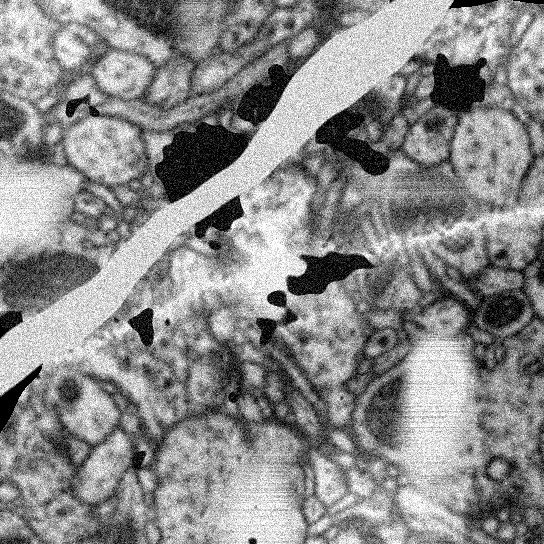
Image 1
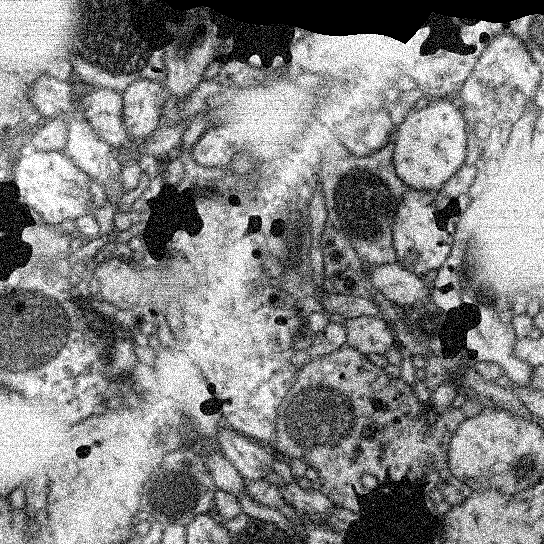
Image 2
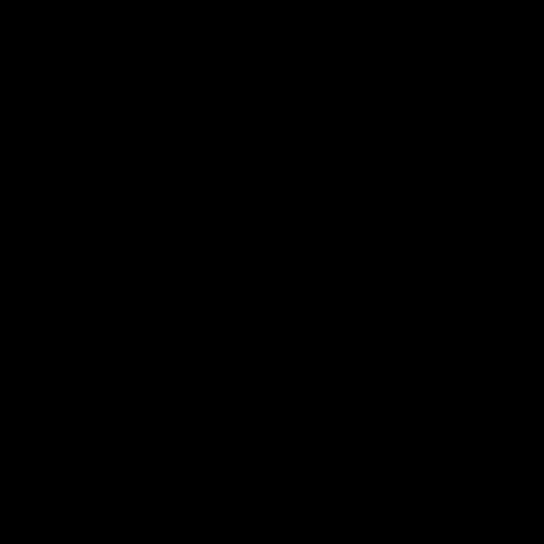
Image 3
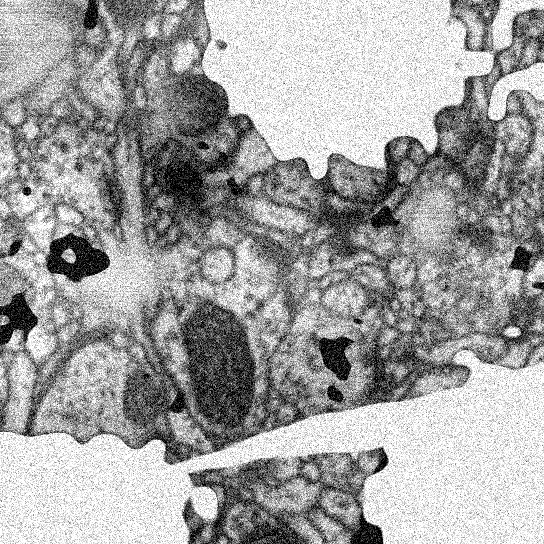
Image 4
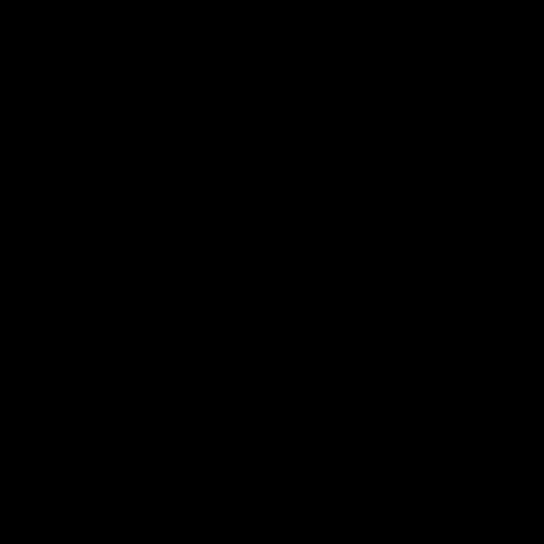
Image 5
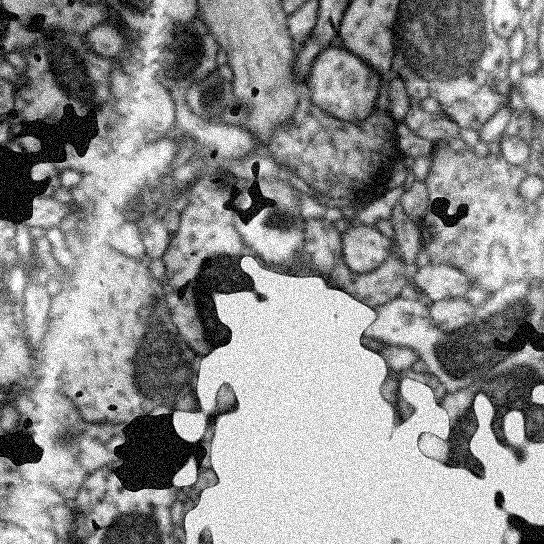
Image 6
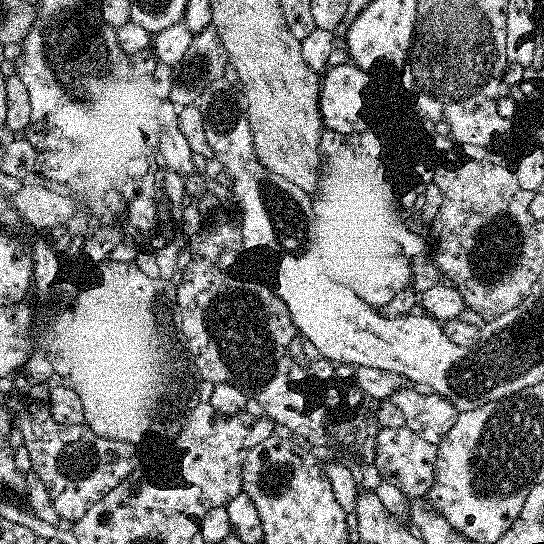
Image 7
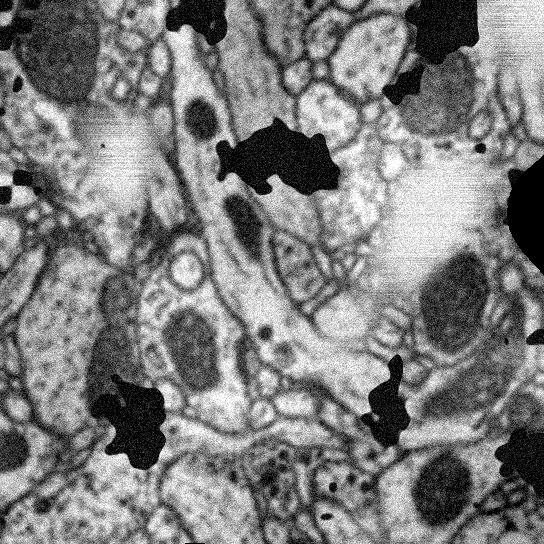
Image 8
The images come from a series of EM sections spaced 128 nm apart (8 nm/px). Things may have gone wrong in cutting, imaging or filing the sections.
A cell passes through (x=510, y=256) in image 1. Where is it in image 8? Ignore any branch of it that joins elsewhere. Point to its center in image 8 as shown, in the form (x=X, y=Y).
(x=327, y=123)

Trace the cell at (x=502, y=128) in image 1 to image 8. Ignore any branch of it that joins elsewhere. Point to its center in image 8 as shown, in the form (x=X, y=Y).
(x=366, y=62)

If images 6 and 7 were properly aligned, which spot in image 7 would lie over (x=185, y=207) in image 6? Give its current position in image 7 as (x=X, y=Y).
(x=199, y=229)

